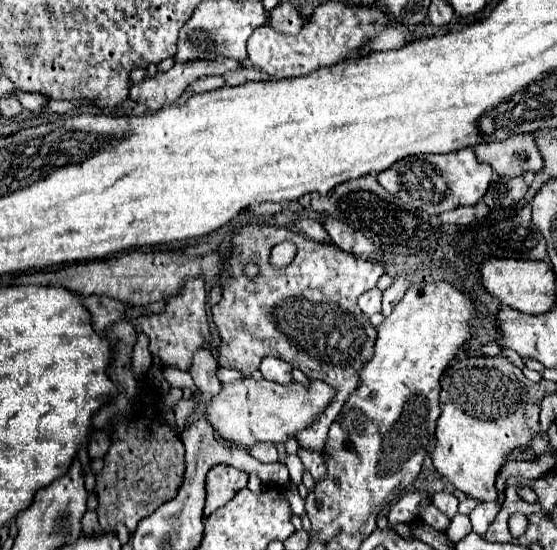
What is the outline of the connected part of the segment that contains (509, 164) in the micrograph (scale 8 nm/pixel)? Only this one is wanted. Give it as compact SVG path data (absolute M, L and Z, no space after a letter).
M515 135L505 141L481 143L475 147L477 161L487 163L501 177L519 177L527 171L541 171L541 155L533 145L531 135Z

